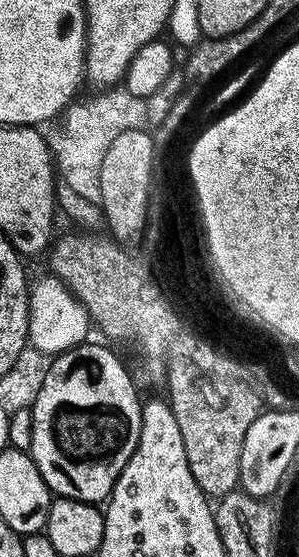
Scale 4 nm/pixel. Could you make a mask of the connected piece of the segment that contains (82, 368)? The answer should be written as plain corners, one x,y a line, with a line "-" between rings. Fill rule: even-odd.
81,343
67,349
51,362
42,389
31,405
34,439
30,456
53,494
72,497
76,501
100,503
112,496
118,475
122,475
130,455
134,455
138,447
142,397
136,394
136,385
127,367
106,346
88,344

